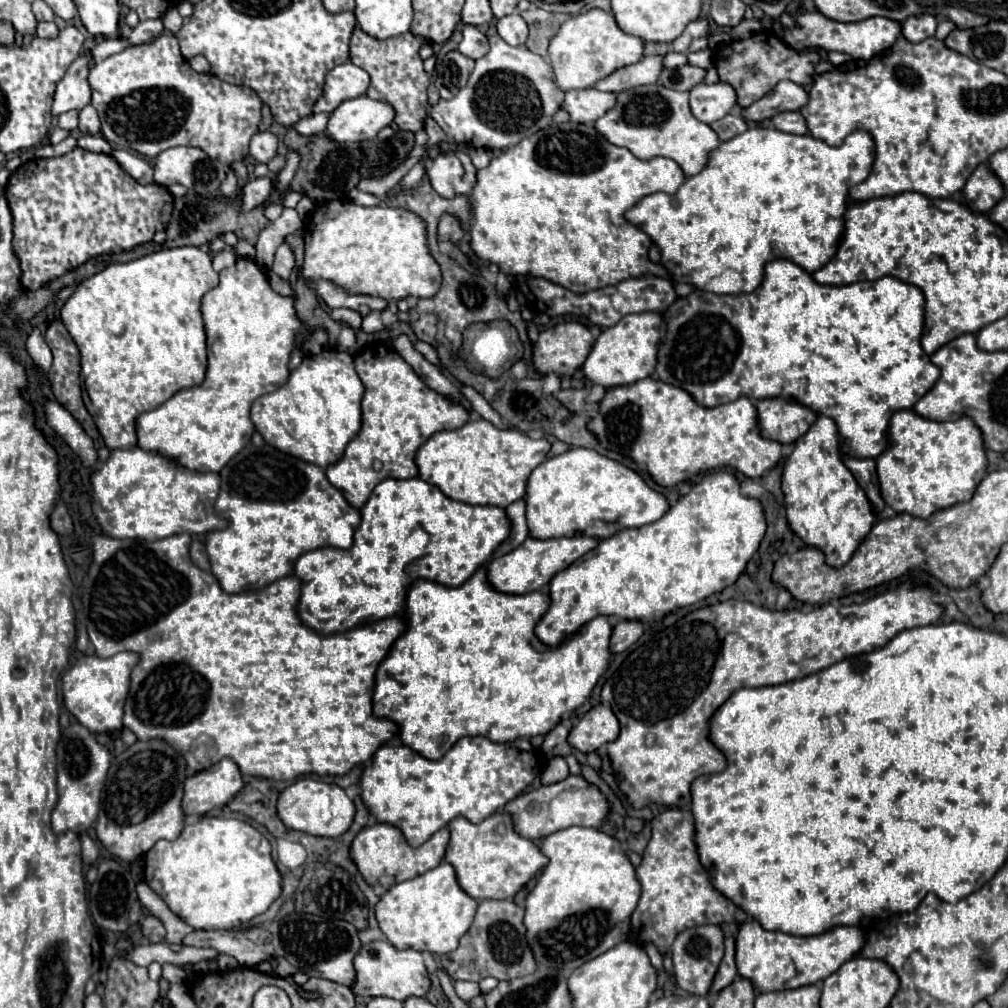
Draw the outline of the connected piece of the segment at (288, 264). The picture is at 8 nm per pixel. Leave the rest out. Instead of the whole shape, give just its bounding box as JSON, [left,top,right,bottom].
[272,244,294,280]

